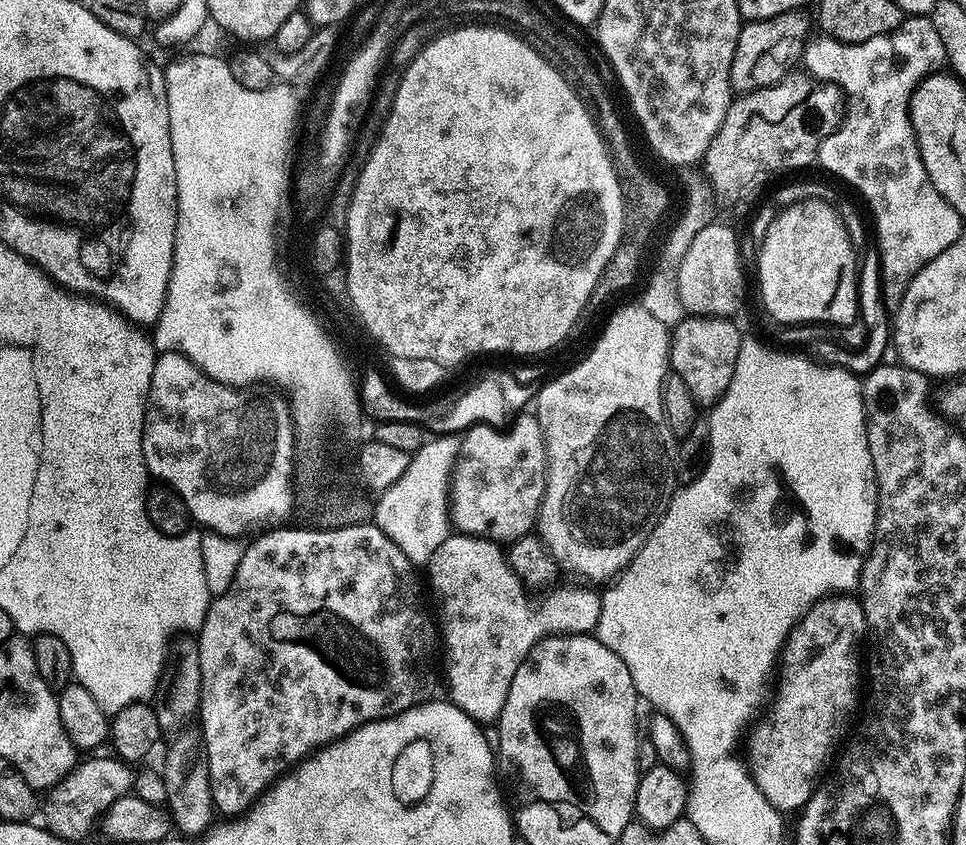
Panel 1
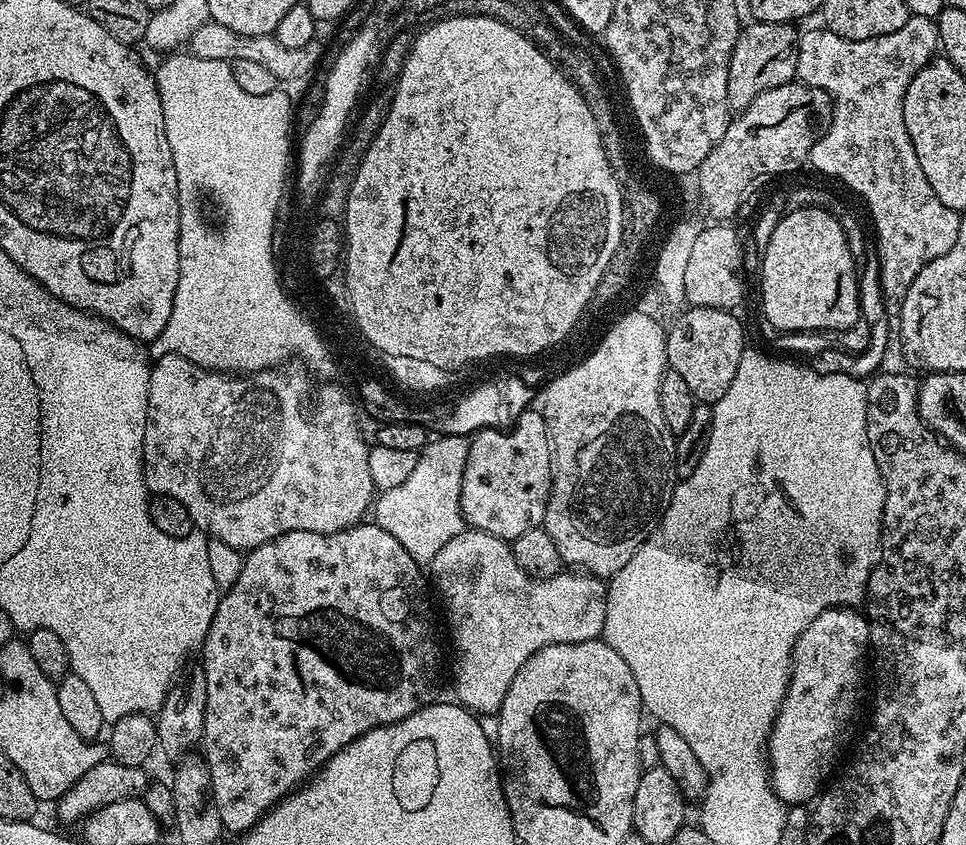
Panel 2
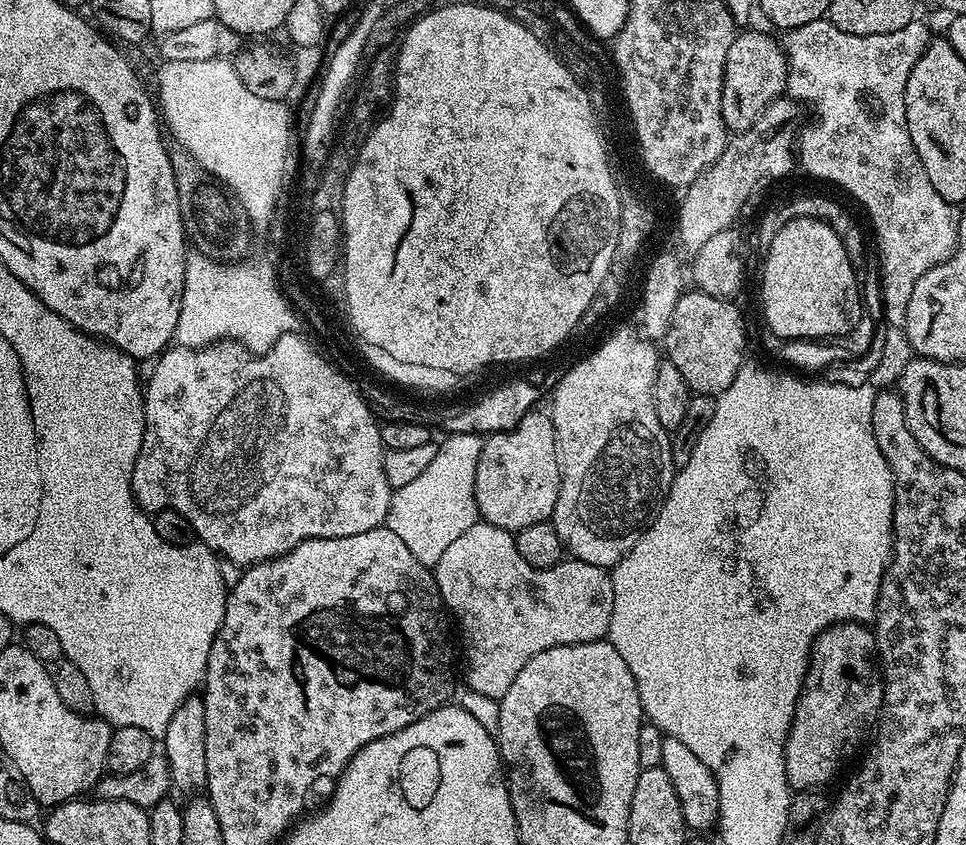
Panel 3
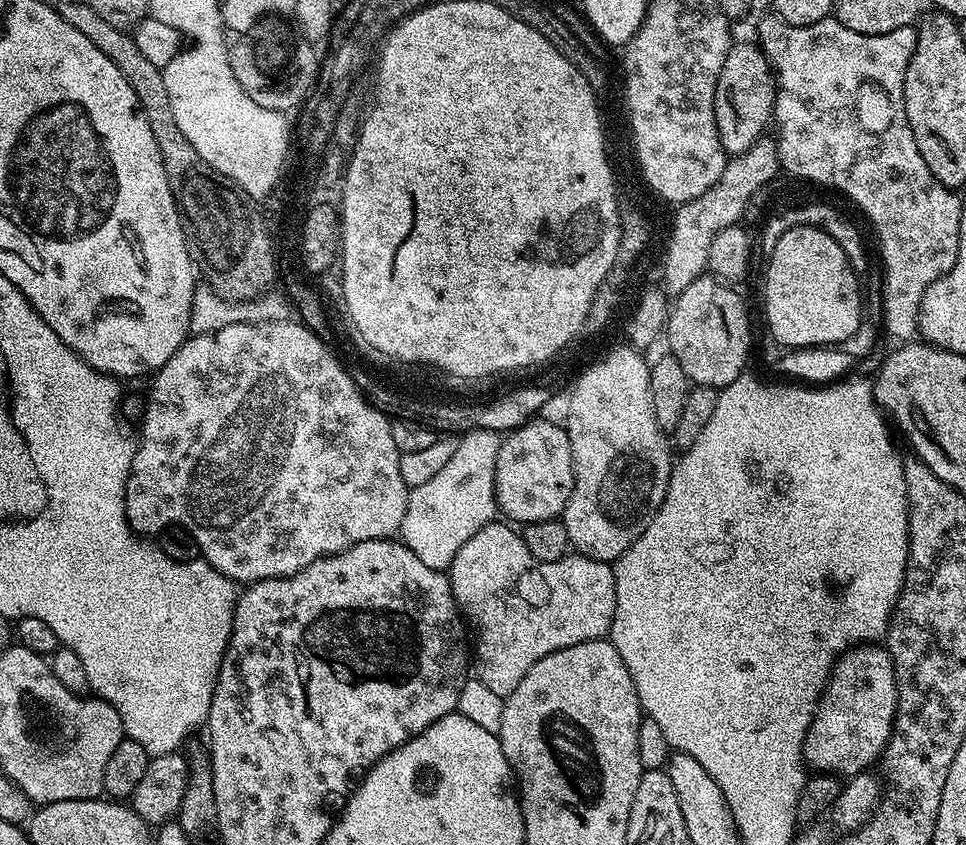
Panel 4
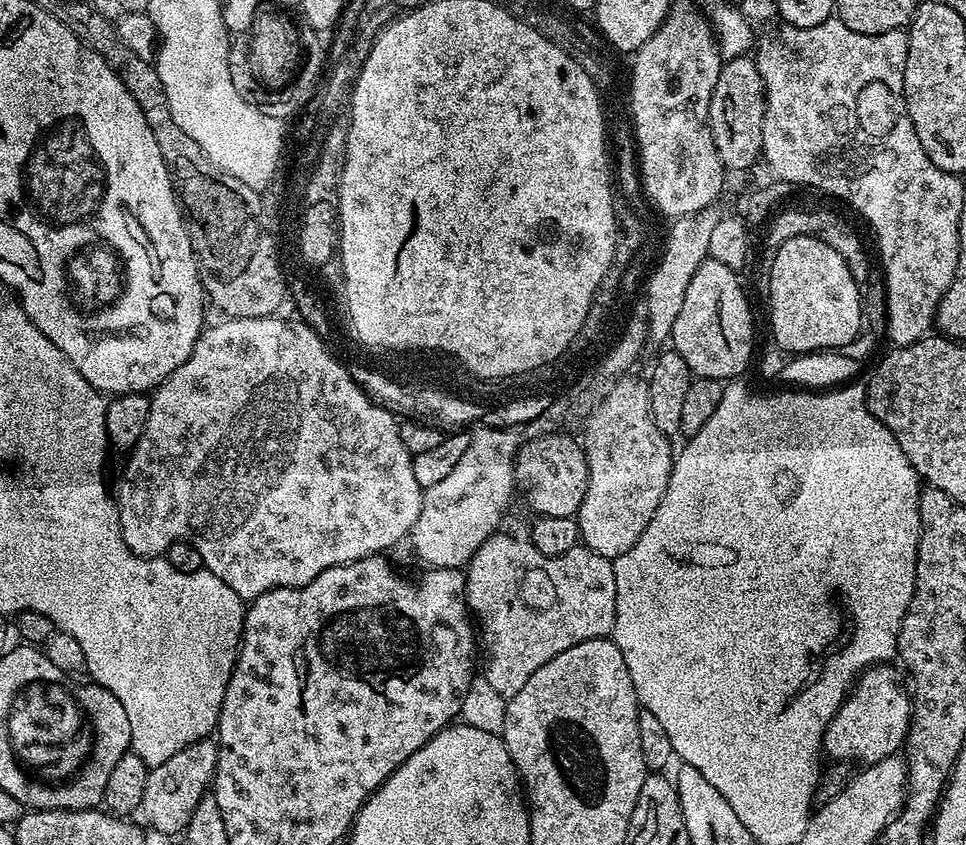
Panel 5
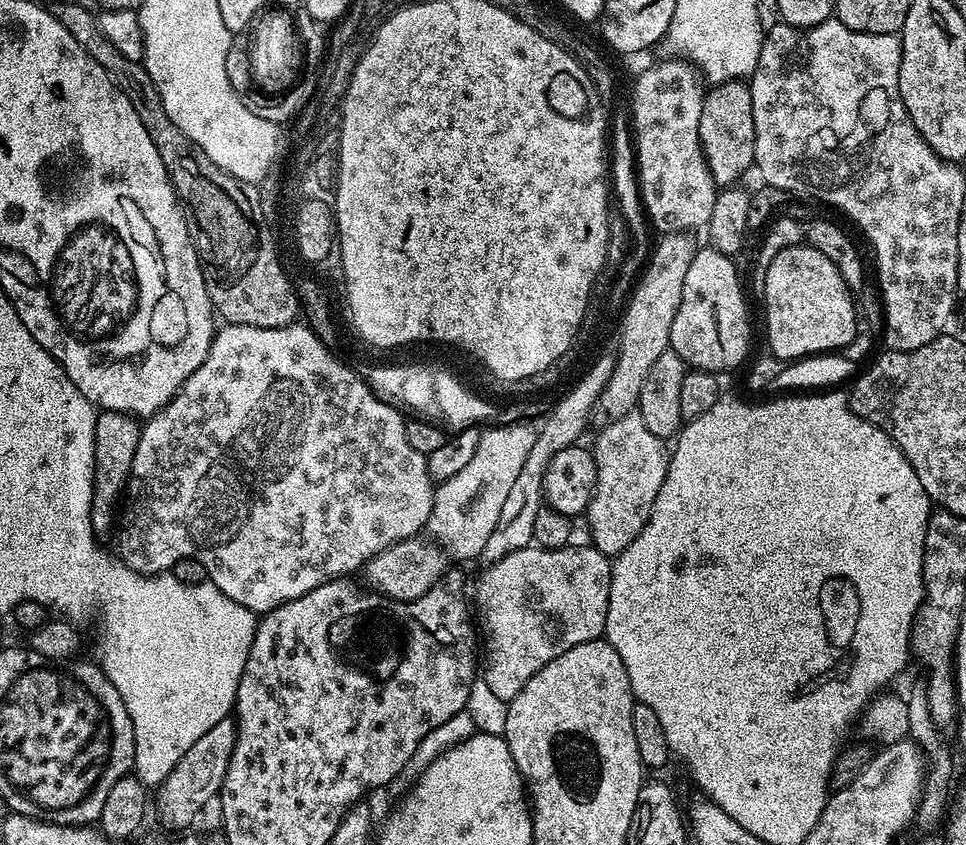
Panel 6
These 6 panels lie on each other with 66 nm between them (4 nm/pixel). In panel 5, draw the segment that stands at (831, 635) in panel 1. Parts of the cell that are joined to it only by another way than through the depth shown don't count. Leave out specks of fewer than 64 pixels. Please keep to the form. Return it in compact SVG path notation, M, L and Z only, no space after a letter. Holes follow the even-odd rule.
M891 663L874 664L860 673L851 692L842 702L842 706L832 716L824 735L823 751L828 752L833 761L855 762L861 760L861 765L877 764L886 758L897 755L903 749L904 739L908 736L908 727L912 720L912 697L909 689L900 681L898 673L892 669Z

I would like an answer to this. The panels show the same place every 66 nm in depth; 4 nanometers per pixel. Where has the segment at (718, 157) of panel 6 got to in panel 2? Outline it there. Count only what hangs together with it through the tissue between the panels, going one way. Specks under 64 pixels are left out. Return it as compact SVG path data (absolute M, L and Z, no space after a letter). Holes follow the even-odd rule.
M752 22L741 27L740 37L730 54L728 67L728 106L729 109L739 110L750 106L758 94L783 84L791 84L797 79L796 75L796 46L798 32L791 23L762 24Z

